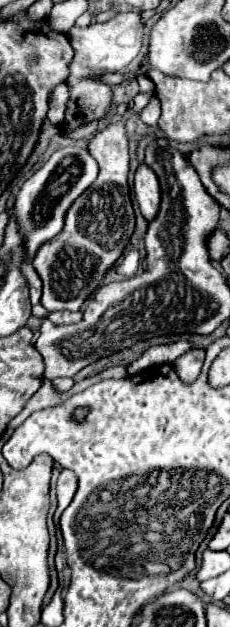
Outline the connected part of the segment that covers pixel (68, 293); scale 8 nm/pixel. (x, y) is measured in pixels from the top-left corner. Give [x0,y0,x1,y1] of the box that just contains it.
[34,91,152,311]

